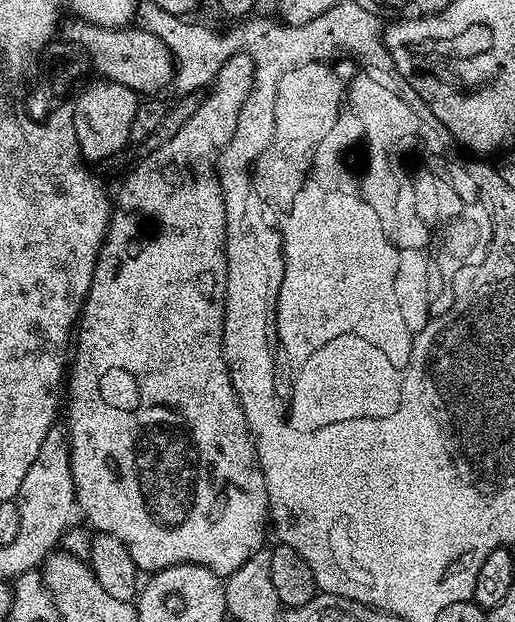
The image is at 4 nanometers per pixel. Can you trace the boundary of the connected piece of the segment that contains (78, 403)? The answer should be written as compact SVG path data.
M231 52L224 57L223 66L213 75L209 86L212 94L199 103L197 112L177 131L177 136L157 148L147 158L139 158L131 175L119 190L119 199L113 202L111 224L107 237L99 249L99 259L93 272L91 287L83 302L83 312L77 323L77 337L73 342L73 363L65 386L65 429L70 442L73 484L78 513L87 517L86 525L92 531L117 536L133 556L135 565L143 572L164 570L188 562L204 566L214 574L226 576L237 572L249 556L264 549L263 537L269 534L269 511L265 476L259 467L255 442L245 420L239 398L231 383L231 373L223 355L223 325L225 324L225 292L227 291L227 221L225 200L219 183L219 153L233 140L241 104L249 96L255 79L255 65L245 52Z

